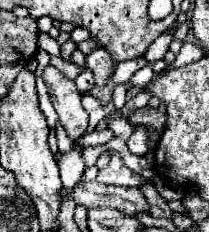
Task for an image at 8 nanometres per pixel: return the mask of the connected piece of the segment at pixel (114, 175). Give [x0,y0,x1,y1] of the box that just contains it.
[96,150,142,188]

